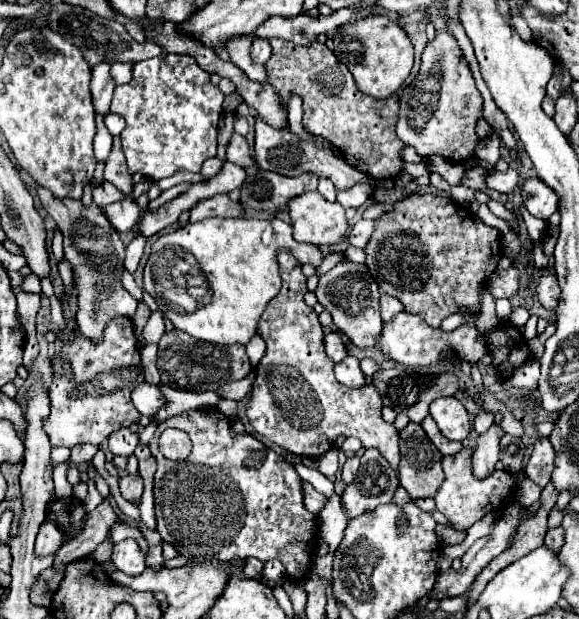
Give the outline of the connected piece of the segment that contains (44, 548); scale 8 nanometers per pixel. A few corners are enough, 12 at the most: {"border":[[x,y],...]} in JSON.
{"border":[[46,522],[36,536],[36,554],[60,550],[64,534]]}

